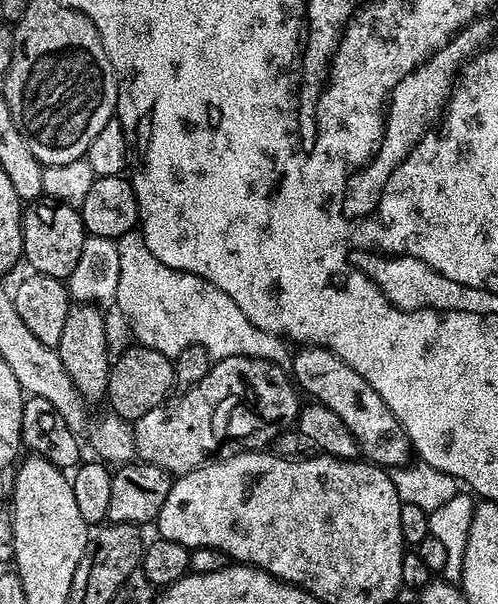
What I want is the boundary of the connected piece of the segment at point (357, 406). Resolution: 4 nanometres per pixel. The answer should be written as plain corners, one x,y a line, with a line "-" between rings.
302,345
297,350
292,355
293,382
303,392
306,390
313,402
332,409
332,413
336,413
336,417
344,421
352,437
356,437
359,452
369,462
383,469
405,464
412,455
410,439
404,433
400,421
396,421
392,409
384,405
380,393
376,393
376,389
372,389
372,385
368,385
368,381
364,381
364,377
356,373
356,369
332,354
327,347

